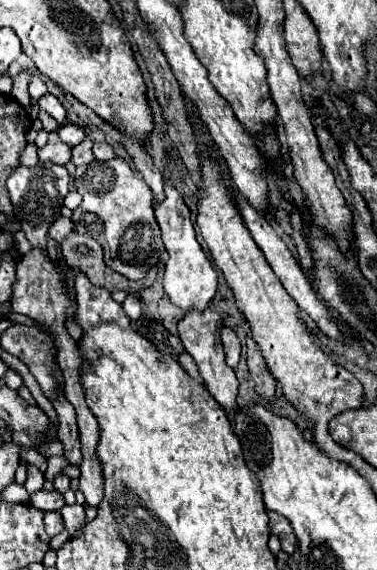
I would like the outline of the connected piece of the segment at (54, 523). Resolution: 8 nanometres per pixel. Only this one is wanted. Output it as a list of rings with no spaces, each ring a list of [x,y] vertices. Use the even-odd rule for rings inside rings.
[[[45,513],[45,527],[47,527],[47,533],[51,537],[55,537],[57,533],[61,533],[63,525],[61,525],[61,515],[59,513]]]

